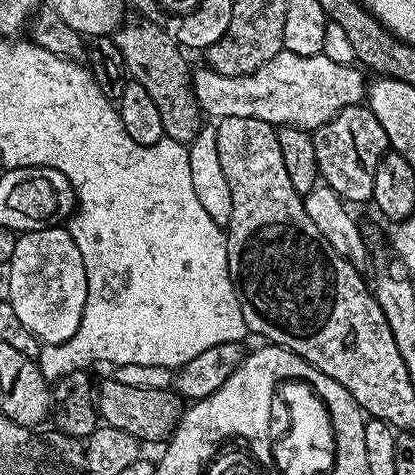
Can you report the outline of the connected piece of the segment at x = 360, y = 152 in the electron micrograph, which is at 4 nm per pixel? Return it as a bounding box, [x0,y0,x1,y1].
[312,103,389,202]

